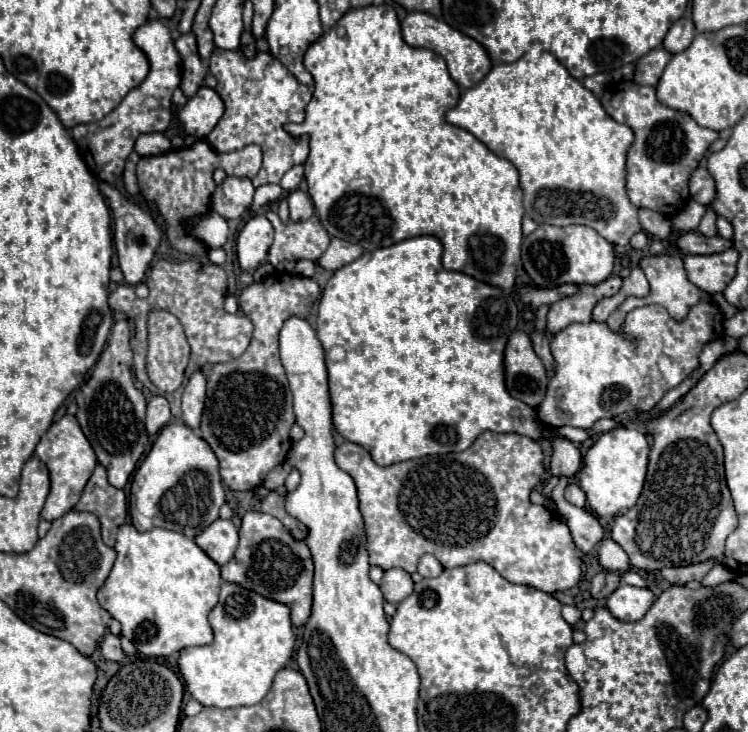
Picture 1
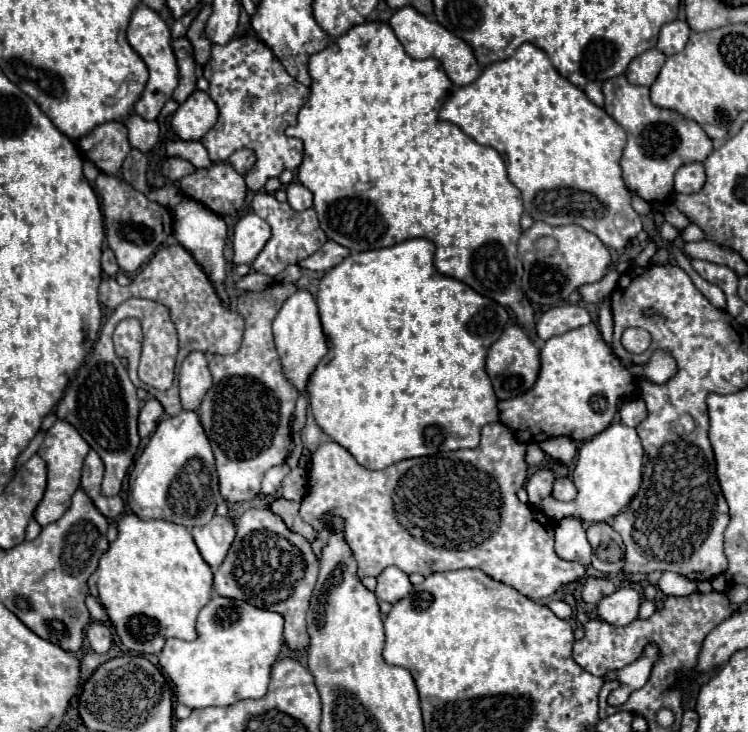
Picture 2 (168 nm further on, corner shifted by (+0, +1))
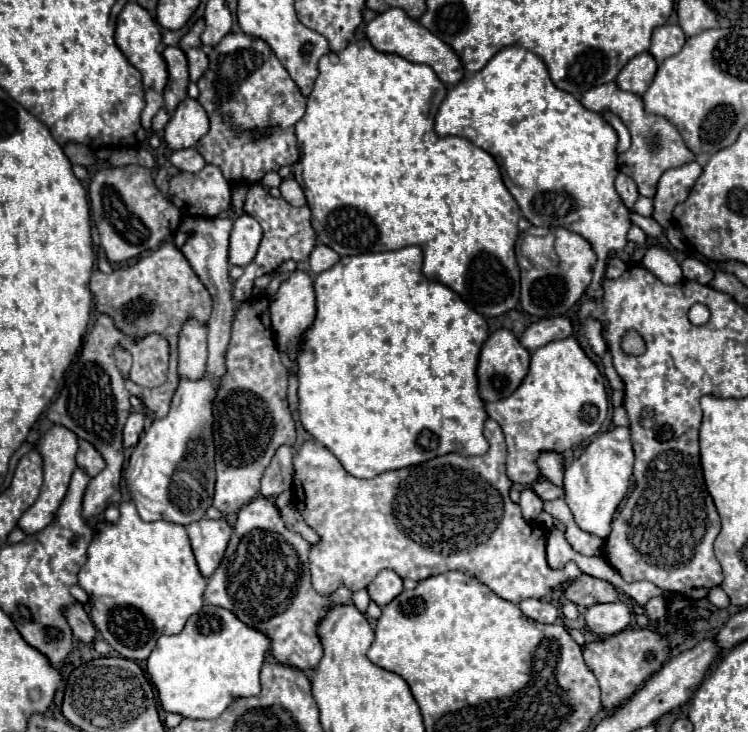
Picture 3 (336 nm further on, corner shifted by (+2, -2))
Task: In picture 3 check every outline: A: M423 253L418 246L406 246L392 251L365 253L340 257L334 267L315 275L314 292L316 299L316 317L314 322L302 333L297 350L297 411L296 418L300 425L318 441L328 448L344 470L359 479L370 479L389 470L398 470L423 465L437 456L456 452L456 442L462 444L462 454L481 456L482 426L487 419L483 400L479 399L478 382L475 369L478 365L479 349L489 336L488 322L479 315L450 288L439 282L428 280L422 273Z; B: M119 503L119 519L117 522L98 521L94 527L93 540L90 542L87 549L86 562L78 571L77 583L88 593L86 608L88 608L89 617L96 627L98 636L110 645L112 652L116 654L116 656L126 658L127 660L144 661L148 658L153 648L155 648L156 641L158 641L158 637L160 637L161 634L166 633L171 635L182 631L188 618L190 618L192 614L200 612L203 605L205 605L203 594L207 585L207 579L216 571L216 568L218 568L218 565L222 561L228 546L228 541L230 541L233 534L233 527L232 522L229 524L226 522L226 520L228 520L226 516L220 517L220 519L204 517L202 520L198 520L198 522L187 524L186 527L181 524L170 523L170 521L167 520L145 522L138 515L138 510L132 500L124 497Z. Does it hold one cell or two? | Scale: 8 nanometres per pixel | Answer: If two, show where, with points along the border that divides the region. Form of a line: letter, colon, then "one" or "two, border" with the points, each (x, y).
A: one
B: two, border (186, 527), (197, 568), (207, 578)

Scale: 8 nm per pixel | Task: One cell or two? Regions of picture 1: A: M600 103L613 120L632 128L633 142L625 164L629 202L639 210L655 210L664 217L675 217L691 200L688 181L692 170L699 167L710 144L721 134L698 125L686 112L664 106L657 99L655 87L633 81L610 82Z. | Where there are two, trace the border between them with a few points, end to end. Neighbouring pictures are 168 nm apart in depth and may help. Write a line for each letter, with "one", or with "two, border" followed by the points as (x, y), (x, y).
A: one

